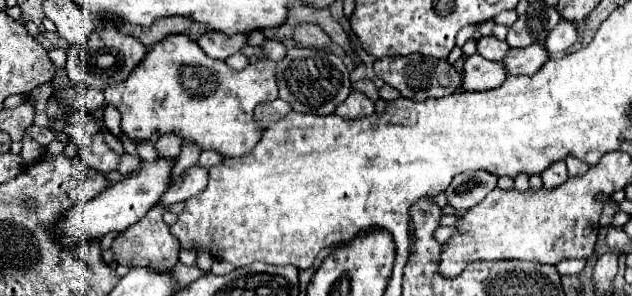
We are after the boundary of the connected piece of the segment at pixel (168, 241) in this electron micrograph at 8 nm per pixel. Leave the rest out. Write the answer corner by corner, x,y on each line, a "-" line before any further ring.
151,208
151,212
143,220
139,220
125,232
117,234
111,246
113,260
127,268
143,266
157,272
171,272
171,268
179,262
179,240
171,236
169,226
163,222
163,214
165,214
165,208

